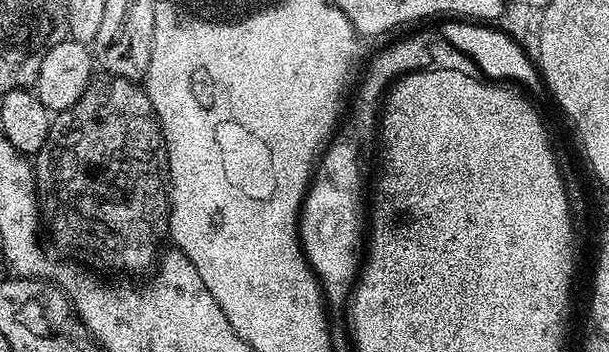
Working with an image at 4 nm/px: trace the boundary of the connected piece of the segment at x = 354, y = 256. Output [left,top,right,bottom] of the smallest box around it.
[298,31,432,310]

